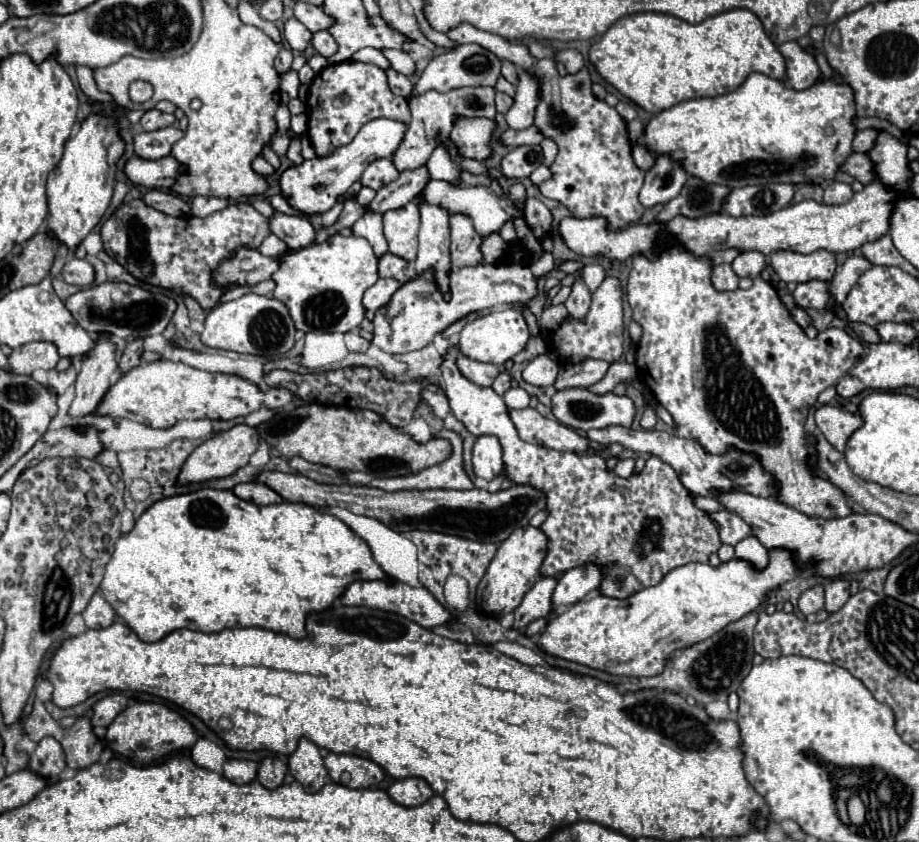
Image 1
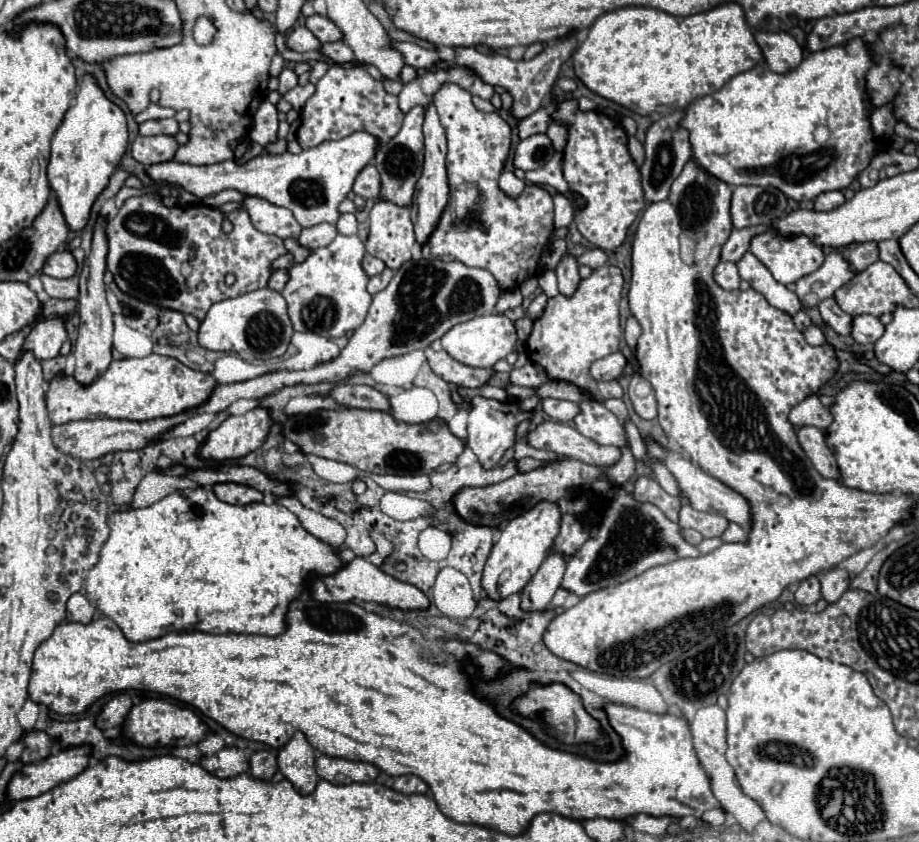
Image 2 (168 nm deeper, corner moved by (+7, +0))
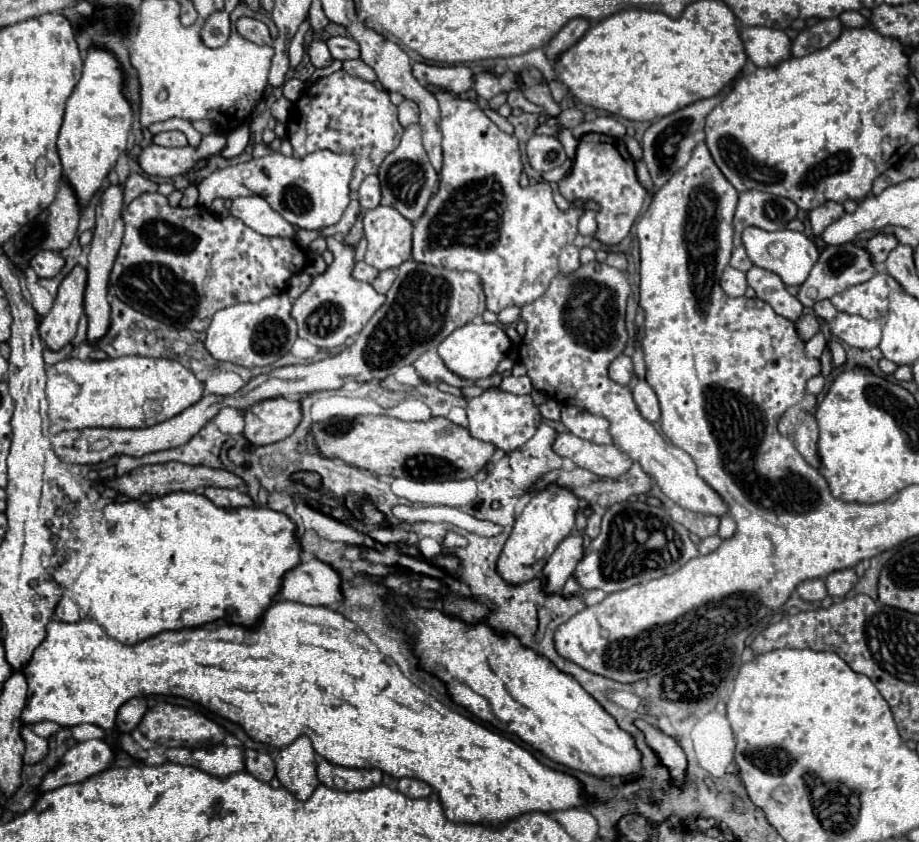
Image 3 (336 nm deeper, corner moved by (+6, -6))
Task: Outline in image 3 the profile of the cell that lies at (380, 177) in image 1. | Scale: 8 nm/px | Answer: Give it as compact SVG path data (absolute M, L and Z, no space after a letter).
M377 175L365 177L357 193L359 193L359 203L361 203L361 207L363 207L365 211L377 207L377 205L379 205L379 199L381 199L381 189L379 189L379 179L377 179Z

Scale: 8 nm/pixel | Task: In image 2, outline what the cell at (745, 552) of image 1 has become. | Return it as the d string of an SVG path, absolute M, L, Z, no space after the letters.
M730 523L728 529L722 533L722 541L726 541L726 543L738 543L744 539L746 539L746 531L742 527L738 527L736 523Z

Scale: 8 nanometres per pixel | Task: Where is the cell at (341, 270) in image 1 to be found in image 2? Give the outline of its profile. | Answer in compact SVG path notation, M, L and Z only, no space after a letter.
M336 235L336 239L322 249L314 249L300 265L292 265L290 281L282 295L288 303L288 315L294 331L312 331L326 337L344 337L364 323L372 295L366 291L368 275L362 269L364 243L358 235Z

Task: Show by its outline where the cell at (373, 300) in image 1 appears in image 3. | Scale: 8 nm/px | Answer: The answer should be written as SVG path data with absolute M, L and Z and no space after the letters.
M387 269L387 271L381 271L381 273L377 275L377 279L375 279L371 285L373 285L373 289L375 289L377 293L385 295L385 293L391 289L393 281L395 281L395 273L393 273L391 269Z

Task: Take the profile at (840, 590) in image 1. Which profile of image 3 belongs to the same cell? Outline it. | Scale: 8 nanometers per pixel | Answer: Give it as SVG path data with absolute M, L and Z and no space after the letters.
M841 569L841 571L827 575L825 585L827 585L827 591L833 599L843 599L853 589L855 581L857 581L857 575L853 569Z

